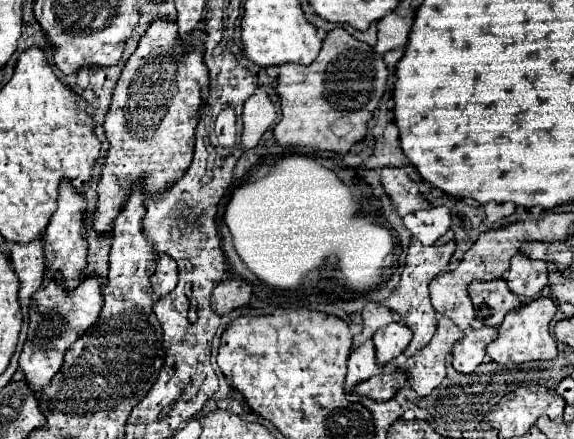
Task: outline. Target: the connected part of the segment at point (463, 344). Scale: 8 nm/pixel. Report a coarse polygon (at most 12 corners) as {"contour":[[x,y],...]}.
{"contour":[[495,327],[469,329],[453,345],[453,367],[473,373]]}

